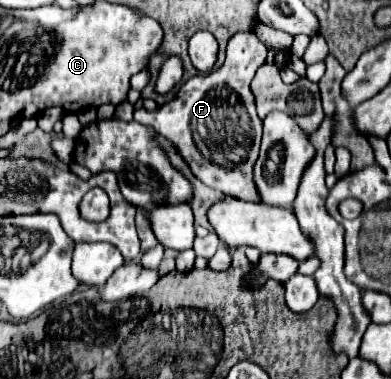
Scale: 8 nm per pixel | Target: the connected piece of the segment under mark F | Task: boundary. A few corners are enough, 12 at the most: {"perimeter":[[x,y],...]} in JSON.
{"perimeter":[[228,41],[226,61],[133,119],[172,141],[208,187],[260,203],[262,121],[250,81],[268,47]]}

